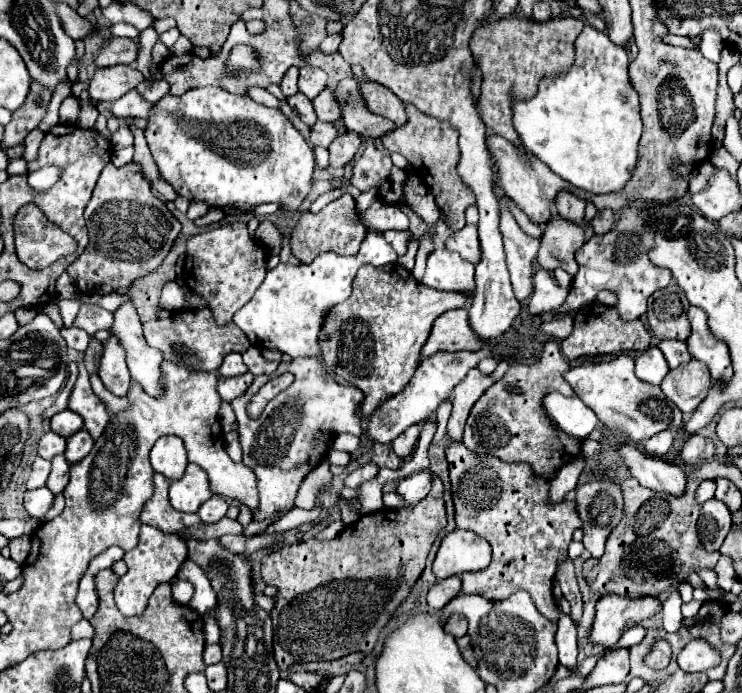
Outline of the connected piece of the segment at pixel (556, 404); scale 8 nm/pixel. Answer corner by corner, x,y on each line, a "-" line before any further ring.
550,392
542,398
544,414
556,424
558,430
570,438
586,440
592,430
598,426
596,414
576,396
564,396
560,392

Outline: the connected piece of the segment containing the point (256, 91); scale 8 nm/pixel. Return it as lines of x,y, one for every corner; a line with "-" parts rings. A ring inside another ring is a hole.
250,86
248,94
254,98
254,101
272,108
279,108
280,100
276,96
272,96
270,92
258,88
258,86

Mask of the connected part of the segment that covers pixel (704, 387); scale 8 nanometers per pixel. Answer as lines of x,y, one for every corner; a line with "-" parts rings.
690,360
670,370
660,388
668,400
672,400
684,414
692,414
706,398
712,386
708,366
700,360

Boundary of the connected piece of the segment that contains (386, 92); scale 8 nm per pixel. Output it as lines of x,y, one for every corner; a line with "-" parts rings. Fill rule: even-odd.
362,80
360,92
364,94
364,100
368,100
368,110
390,118
396,126
406,124
408,118
406,118
406,112
404,112
404,102
396,94
392,94
390,88
386,88
378,82

